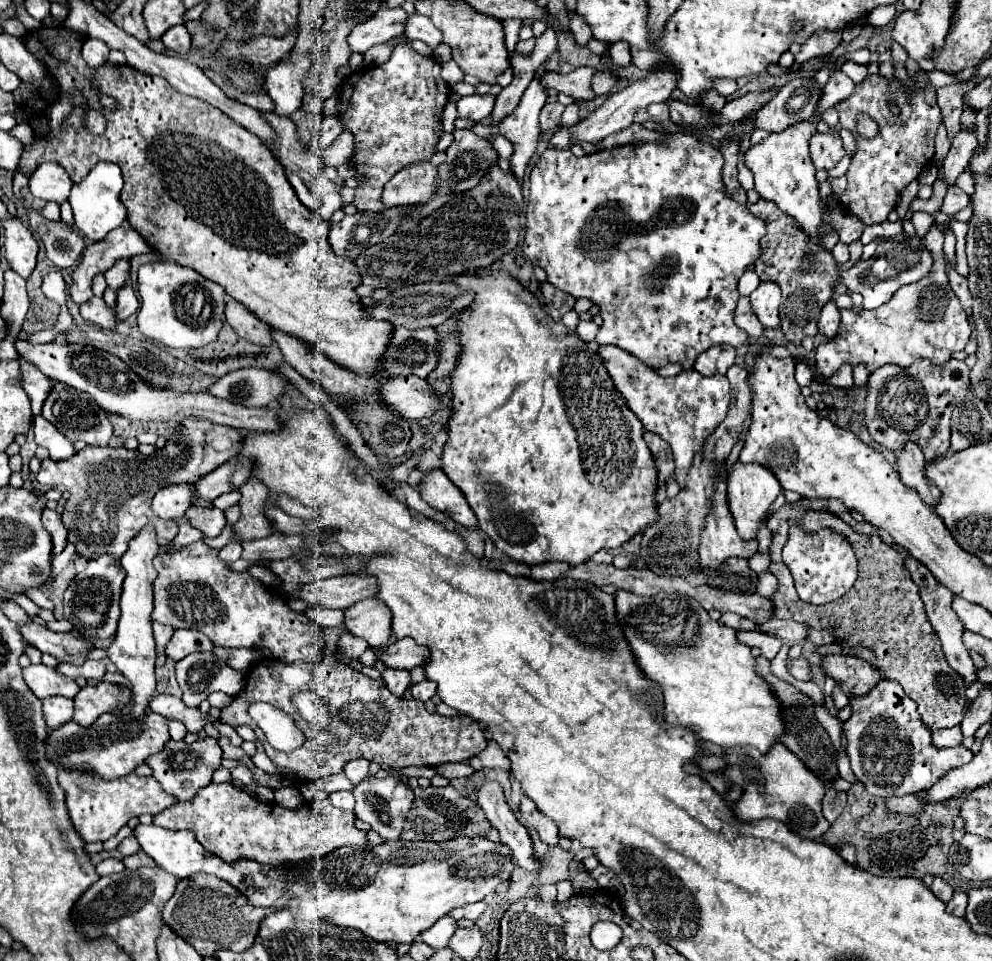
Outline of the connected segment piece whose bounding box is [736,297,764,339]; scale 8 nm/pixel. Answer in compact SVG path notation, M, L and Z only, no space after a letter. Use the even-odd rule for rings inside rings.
M740 297L738 301L738 309L736 309L736 325L740 325L740 329L744 329L750 337L762 337L764 327L760 325L758 317L752 313L750 309L750 301L748 297Z

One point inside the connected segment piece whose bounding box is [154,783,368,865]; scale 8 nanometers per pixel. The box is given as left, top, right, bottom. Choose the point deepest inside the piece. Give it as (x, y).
(229, 823)

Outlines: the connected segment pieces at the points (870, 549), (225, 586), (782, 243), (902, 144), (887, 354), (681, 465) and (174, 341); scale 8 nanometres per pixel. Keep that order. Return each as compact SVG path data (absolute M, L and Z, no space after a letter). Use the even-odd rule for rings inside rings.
M812 511L810 515L804 515L802 521L784 521L774 531L770 557L770 571L780 581L778 591L772 595L772 601L776 603L776 619L794 619L800 623L808 623L814 629L836 625L836 637L842 645L846 645L846 649L850 649L850 655L866 659L876 669L884 671L886 679L898 681L902 685L904 693L916 701L918 713L930 731L956 727L962 723L962 717L966 715L966 683L948 665L940 647L940 639L926 617L920 591L910 575L906 575L902 563L898 563L898 555L890 551L890 545L886 545L878 535L854 533L838 517L832 517L824 511ZM794 523L804 527L806 531L818 531L822 527L836 529L852 543L858 557L860 573L854 587L846 595L842 595L842 599L830 601L826 605L810 605L798 599L792 585L792 575L782 563L782 547L788 539L788 527Z
M202 541L186 545L178 553L158 553L156 569L158 577L154 581L154 613L152 621L172 625L174 629L198 629L214 645L222 647L266 647L272 651L272 657L282 663L292 661L320 661L322 659L322 629L308 615L294 613L286 601L270 591L268 587L256 583L248 573L234 573L226 563L218 561L218 551L210 549Z
M760 199L758 203L750 205L752 215L758 215L766 221L766 235L762 237L762 255L754 263L756 273L762 281L774 281L782 289L782 307L780 307L780 325L788 341L794 345L800 345L806 335L818 333L818 317L820 309L830 301L834 287L840 281L840 269L838 261L832 257L830 251L822 251L822 259L818 259L818 271L814 275L802 273L802 247L806 247L806 235L802 231L798 233L794 227L794 219L788 215L782 215L782 211L776 207L776 203Z
M916 73L912 75L916 87L914 93L908 95L906 87L898 79L884 79L882 75L868 75L860 85L856 85L854 95L846 99L846 103L838 103L838 113L868 113L868 117L878 125L878 135L872 139L856 137L856 153L852 155L852 163L848 167L846 179L848 187L840 195L840 201L846 211L858 215L866 225L884 223L888 213L896 207L896 199L900 191L914 181L922 167L934 157L934 137L936 129L942 121L942 113L936 105L936 89L928 83L920 89ZM894 99L900 107L902 115L892 115L886 107L886 101Z
M936 227L928 231L922 243L934 253L934 271L930 277L900 287L890 301L872 311L854 313L842 309L840 331L834 339L828 339L816 347L816 379L830 379L842 365L864 365L870 373L882 365L898 365L902 369L910 367L918 359L928 359L934 365L942 365L952 359L952 353L962 351L970 339L972 327L968 315L960 305L954 291L948 287L948 277L944 273L944 233Z
M598 345L596 353L600 355L614 387L622 393L630 411L634 411L642 421L644 429L660 435L672 447L676 463L674 479L684 487L694 457L702 453L704 441L716 431L728 413L732 399L728 379L724 375L702 377L694 369L682 371L676 377L662 377L658 375L658 369L642 363L638 357L616 345Z
M154 261L146 263L138 269L138 293L142 299L142 307L138 311L138 327L140 331L154 339L160 341L168 347L184 349L184 347L202 347L212 343L218 337L218 331L222 329L224 323L224 289L202 275L198 275L194 269L172 263L172 261ZM192 287L202 287L206 293L210 293L210 309L202 309L198 317L188 315L184 309L186 293Z

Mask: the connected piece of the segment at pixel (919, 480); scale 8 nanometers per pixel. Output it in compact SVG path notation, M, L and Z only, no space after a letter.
M908 443L902 453L896 453L896 457L898 457L896 469L900 473L902 483L906 483L906 487L914 487L922 495L922 501L930 509L936 509L940 501L940 489L932 485L926 477L926 461L920 447L914 443Z

